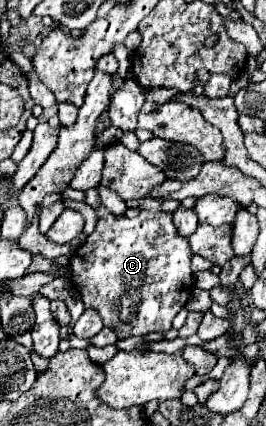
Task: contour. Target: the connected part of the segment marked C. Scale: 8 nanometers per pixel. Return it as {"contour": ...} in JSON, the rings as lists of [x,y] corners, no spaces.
{"contour":[[[108,208],[98,210],[98,226],[70,258],[70,278],[84,308],[100,312],[120,340],[168,332],[174,316],[188,302],[194,288],[188,238],[178,236],[172,214],[142,210],[136,218],[114,216]]]}

